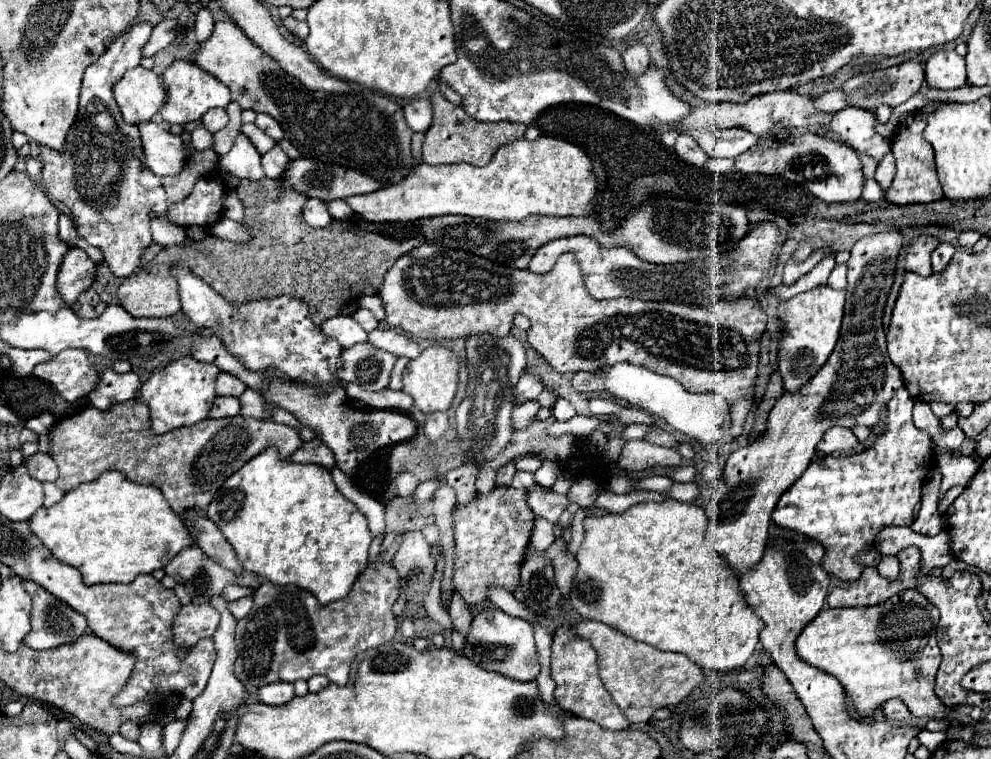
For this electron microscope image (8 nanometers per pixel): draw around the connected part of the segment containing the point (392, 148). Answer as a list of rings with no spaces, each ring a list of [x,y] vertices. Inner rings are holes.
[[[216,22],[214,34],[208,42],[200,44],[198,48],[196,64],[204,68],[206,72],[214,74],[220,82],[224,82],[230,88],[232,100],[238,102],[244,110],[264,112],[274,116],[284,132],[286,140],[292,142],[294,148],[300,150],[304,158],[314,158],[320,162],[332,162],[340,166],[348,166],[352,170],[358,170],[362,174],[368,174],[370,178],[382,182],[382,186],[400,184],[412,170],[418,166],[418,162],[412,158],[410,142],[412,142],[412,130],[408,128],[404,120],[402,106],[396,104],[390,96],[370,90],[364,86],[356,86],[354,92],[348,94],[326,94],[326,92],[310,92],[300,80],[290,78],[274,58],[264,54],[256,44],[250,44],[250,40],[242,34],[242,30],[232,22]]]

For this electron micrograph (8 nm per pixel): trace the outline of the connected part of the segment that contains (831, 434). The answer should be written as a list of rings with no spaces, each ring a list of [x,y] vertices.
[[[834,426],[834,428],[826,430],[826,434],[818,442],[816,450],[822,454],[830,454],[830,452],[838,452],[838,450],[850,450],[856,444],[858,444],[858,440],[852,434],[852,430],[846,430],[842,426]]]

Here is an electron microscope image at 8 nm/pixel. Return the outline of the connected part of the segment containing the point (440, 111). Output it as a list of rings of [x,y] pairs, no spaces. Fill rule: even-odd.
[[[434,92],[430,100],[434,106],[434,120],[428,128],[424,144],[422,144],[422,162],[426,162],[426,164],[466,162],[472,166],[486,166],[500,146],[506,146],[506,144],[512,144],[512,142],[524,138],[526,124],[474,120],[472,116],[468,116],[464,112],[462,106],[454,106],[450,100],[446,100],[442,92]]]

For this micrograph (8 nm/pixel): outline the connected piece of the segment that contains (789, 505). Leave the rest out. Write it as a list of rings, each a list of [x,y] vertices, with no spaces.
[[[900,388],[886,404],[888,416],[884,424],[884,432],[862,452],[854,456],[840,456],[840,458],[820,458],[814,460],[806,472],[782,494],[778,500],[778,506],[772,512],[772,520],[780,528],[794,530],[802,536],[814,538],[824,546],[824,558],[820,566],[834,574],[836,578],[844,582],[858,582],[862,570],[866,564],[856,562],[856,556],[860,552],[868,552],[874,548],[876,534],[886,526],[912,526],[914,522],[914,506],[920,502],[922,486],[928,482],[930,472],[934,468],[934,450],[930,434],[918,430],[912,422],[912,406],[914,398],[906,392],[906,388]]]

